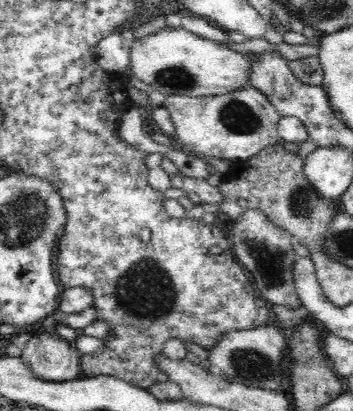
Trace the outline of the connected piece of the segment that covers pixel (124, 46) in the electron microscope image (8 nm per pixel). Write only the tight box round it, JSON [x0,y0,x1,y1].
[96,28,134,74]

